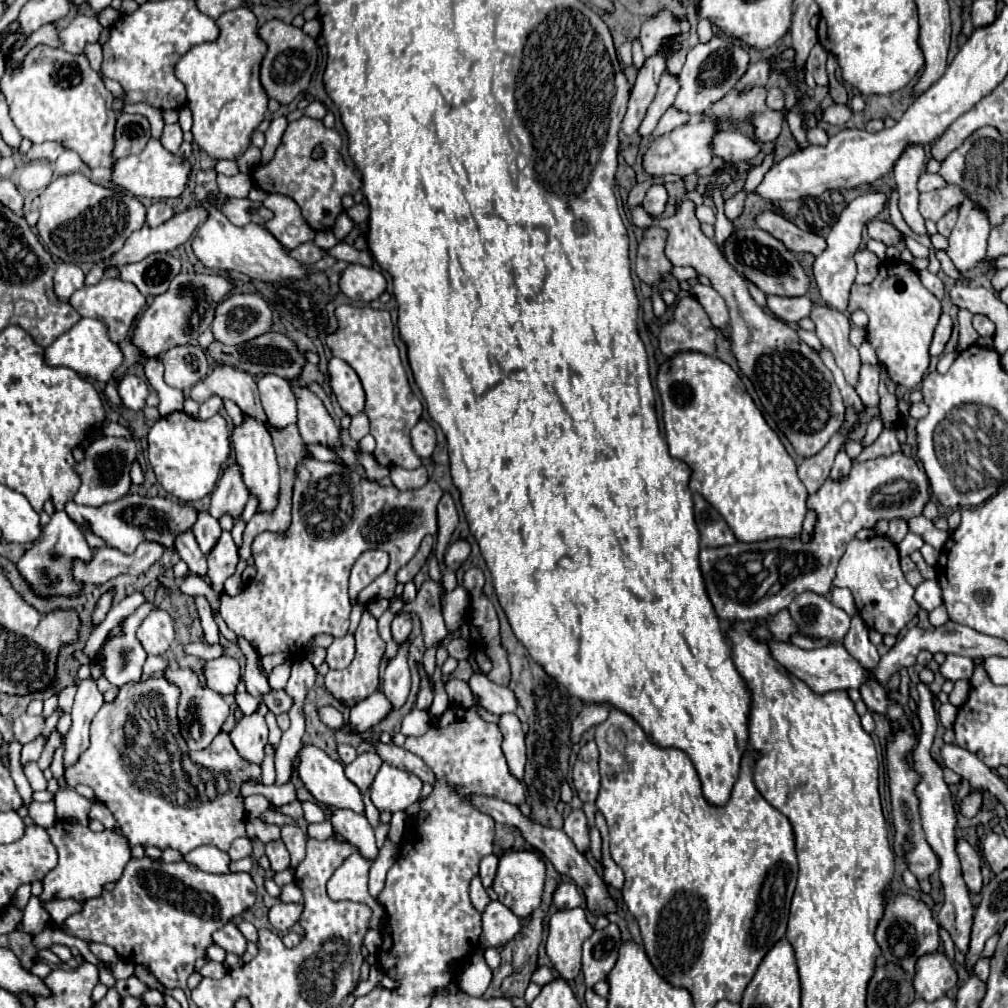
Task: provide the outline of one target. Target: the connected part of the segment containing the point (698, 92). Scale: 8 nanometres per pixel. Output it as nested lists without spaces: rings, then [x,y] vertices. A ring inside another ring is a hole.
[[[713,37],[709,43],[699,43],[697,47],[689,49],[687,61],[683,65],[683,71],[679,75],[679,93],[673,103],[675,109],[689,113],[689,115],[699,115],[705,109],[709,109],[713,103],[723,99],[741,79],[741,75],[747,71],[749,65],[749,53],[733,45],[731,41],[725,41],[721,37]]]

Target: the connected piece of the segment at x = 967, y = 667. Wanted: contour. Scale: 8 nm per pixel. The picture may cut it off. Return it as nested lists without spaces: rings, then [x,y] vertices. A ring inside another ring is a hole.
[[[947,655],[945,663],[941,665],[941,675],[949,681],[957,681],[957,679],[971,679],[975,669],[975,661],[971,657],[963,657],[963,655]]]

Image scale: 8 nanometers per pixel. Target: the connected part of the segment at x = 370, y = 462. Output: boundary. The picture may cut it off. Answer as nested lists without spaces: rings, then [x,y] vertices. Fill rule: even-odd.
[[[357,453],[357,459],[359,459],[359,463],[365,467],[367,477],[369,477],[371,481],[379,481],[379,479],[383,479],[383,477],[389,475],[389,469],[387,469],[387,467],[381,467],[381,465],[373,459],[373,455]]]

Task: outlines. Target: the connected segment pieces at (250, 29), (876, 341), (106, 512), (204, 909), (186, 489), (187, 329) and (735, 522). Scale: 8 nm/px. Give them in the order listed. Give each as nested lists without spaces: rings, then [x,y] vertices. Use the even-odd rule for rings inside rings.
[[[247,7],[227,11],[217,19],[221,35],[213,43],[189,49],[177,63],[175,75],[187,87],[187,107],[193,113],[193,141],[211,159],[237,161],[251,145],[251,135],[265,119],[267,93],[259,81],[261,59],[267,45],[257,35],[257,19]]]
[[[885,261],[879,269],[877,279],[871,285],[853,285],[849,311],[855,311],[855,309],[863,309],[869,315],[869,335],[867,337],[869,337],[869,343],[873,345],[873,349],[877,351],[877,357],[887,365],[889,377],[897,385],[903,385],[907,389],[917,387],[929,367],[929,345],[931,345],[933,331],[935,331],[935,325],[941,315],[939,299],[921,285],[919,275],[913,271],[911,265],[907,265],[903,261]]]
[[[135,493],[125,495],[123,499],[115,501],[115,503],[107,503],[103,507],[81,507],[75,505],[73,501],[69,501],[65,505],[65,511],[71,515],[71,519],[75,519],[81,527],[87,521],[89,529],[99,535],[109,547],[115,547],[127,555],[135,553],[137,545],[143,541],[153,541],[163,545],[167,551],[175,551],[175,539],[187,531],[193,531],[193,525],[197,521],[197,513],[199,509],[185,505],[185,503],[175,503],[167,497],[141,497]]]
[[[131,859],[113,891],[85,901],[83,911],[67,919],[67,933],[83,941],[111,945],[123,959],[145,965],[167,989],[185,989],[195,961],[207,957],[211,935],[255,905],[255,883],[249,873],[213,875],[191,863]]]
[[[177,411],[157,419],[147,439],[149,463],[161,487],[181,501],[199,501],[209,495],[227,465],[227,457],[231,453],[229,437],[231,433],[223,415],[213,415],[211,419],[201,421],[183,411]]]
[[[179,273],[171,281],[169,291],[157,295],[155,301],[137,319],[133,343],[147,357],[157,357],[171,347],[193,343],[199,337],[199,333],[211,325],[217,305],[225,299],[229,291],[233,291],[233,287],[235,285],[231,283],[231,279],[219,273]],[[193,313],[195,313],[195,323],[191,323]]]
[[[685,351],[659,367],[657,389],[663,401],[665,435],[671,455],[689,465],[689,489],[701,493],[723,515],[737,541],[753,543],[777,537],[799,537],[807,513],[807,489],[797,477],[793,457],[755,407],[739,375],[717,357]]]

